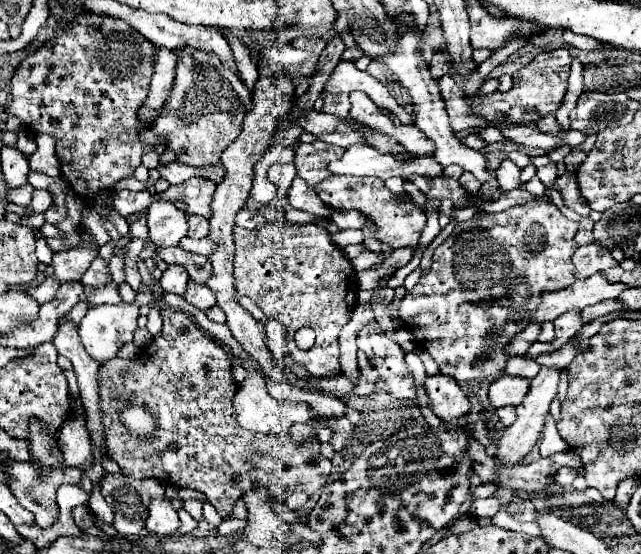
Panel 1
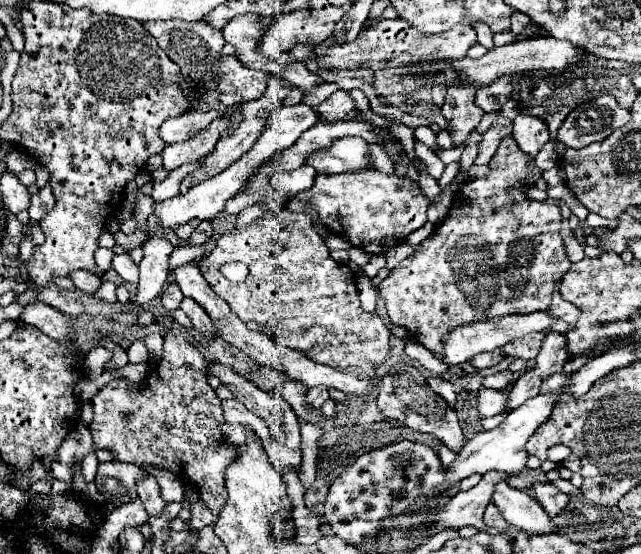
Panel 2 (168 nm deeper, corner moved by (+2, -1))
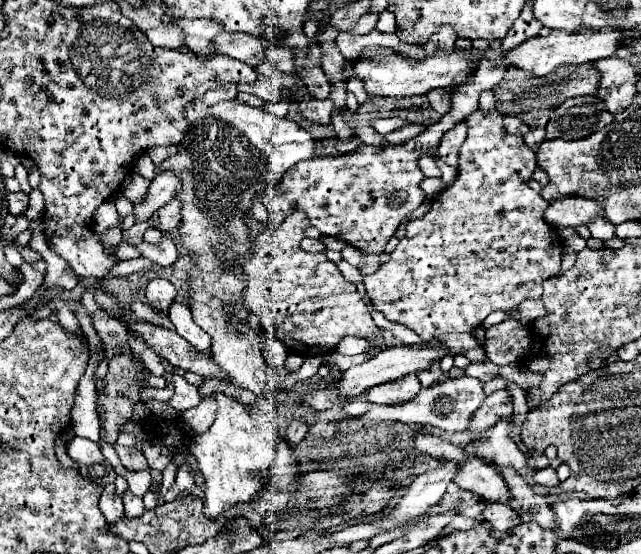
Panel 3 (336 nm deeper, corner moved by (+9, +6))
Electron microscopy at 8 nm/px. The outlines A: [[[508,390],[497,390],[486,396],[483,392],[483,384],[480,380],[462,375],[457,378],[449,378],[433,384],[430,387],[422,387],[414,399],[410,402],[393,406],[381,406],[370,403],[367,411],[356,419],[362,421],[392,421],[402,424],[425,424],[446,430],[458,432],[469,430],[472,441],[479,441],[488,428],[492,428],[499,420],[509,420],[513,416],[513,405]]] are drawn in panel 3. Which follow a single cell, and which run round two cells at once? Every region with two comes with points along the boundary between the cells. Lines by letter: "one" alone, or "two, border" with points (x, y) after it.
A: two, border (486, 396), (474, 411), (466, 429)

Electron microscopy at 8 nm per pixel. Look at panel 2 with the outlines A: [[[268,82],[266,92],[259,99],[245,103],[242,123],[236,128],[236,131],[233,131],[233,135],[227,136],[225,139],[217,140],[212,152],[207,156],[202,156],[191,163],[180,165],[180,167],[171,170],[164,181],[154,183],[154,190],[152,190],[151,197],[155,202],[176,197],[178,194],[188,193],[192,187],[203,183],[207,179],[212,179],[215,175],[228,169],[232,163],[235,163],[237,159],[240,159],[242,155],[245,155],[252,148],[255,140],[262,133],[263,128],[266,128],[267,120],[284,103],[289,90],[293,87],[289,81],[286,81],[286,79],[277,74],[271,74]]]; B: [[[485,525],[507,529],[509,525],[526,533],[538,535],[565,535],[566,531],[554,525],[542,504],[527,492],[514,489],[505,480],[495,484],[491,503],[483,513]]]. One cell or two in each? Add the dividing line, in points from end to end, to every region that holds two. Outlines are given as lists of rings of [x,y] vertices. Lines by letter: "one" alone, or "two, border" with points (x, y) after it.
A: two, border (206, 156), (202, 163), (179, 183), (179, 193)
B: two, border (491, 503), (497, 507), (502, 517), (509, 524)

